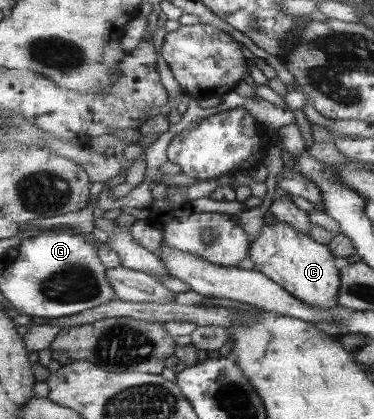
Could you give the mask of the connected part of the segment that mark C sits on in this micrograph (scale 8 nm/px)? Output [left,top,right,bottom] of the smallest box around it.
[249,218,342,309]

